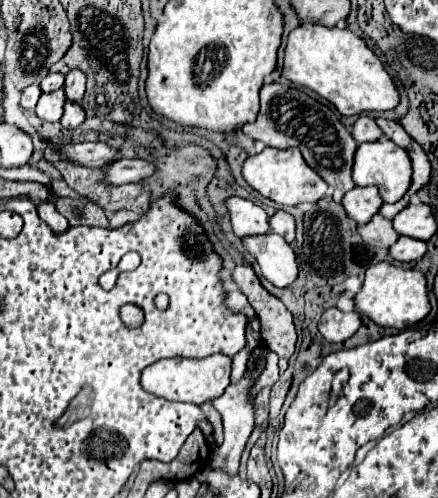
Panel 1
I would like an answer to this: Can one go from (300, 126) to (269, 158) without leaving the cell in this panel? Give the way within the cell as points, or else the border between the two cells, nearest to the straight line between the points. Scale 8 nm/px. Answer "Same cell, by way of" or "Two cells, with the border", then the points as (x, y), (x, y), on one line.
Two cells, with the border (266, 147), (278, 148), (278, 150), (290, 148), (300, 150), (306, 164), (316, 174), (319, 174), (326, 184), (329, 184), (330, 190)

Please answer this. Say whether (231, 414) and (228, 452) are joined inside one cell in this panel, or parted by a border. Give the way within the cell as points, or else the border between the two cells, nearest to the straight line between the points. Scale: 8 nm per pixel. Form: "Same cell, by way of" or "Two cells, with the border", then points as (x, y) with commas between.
Same cell, by way of (233, 433)

